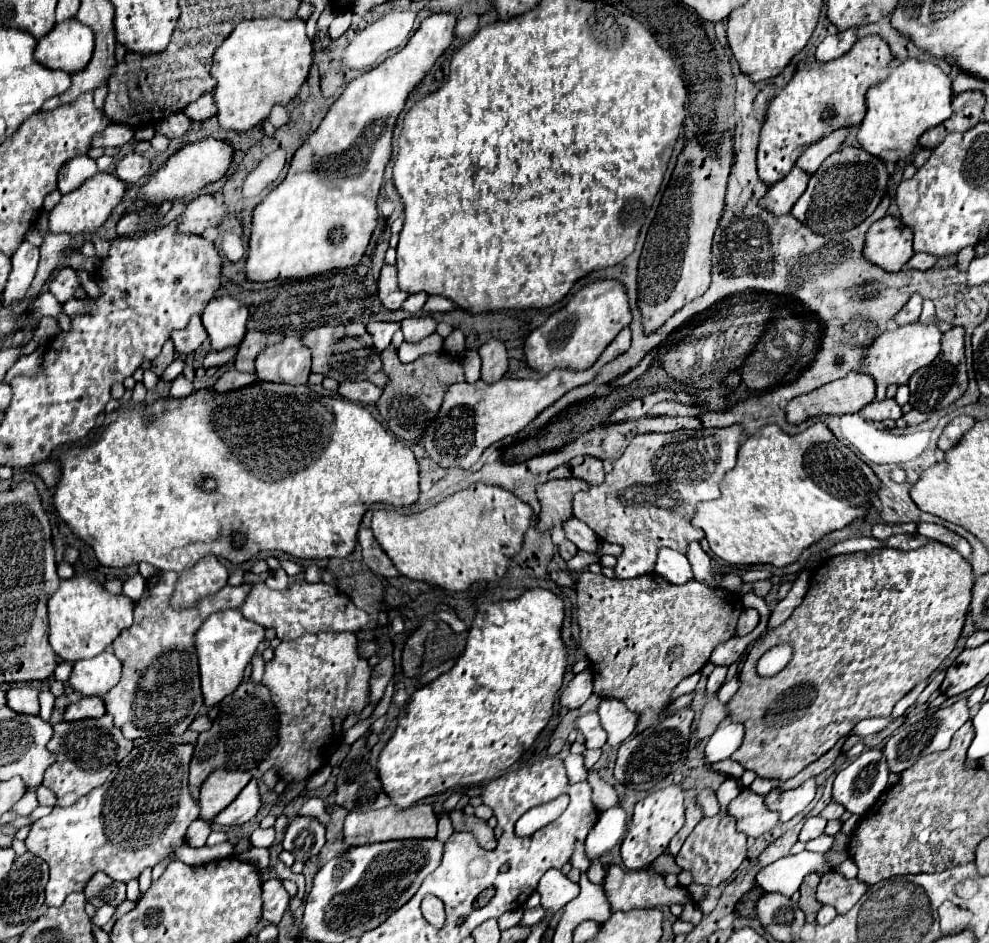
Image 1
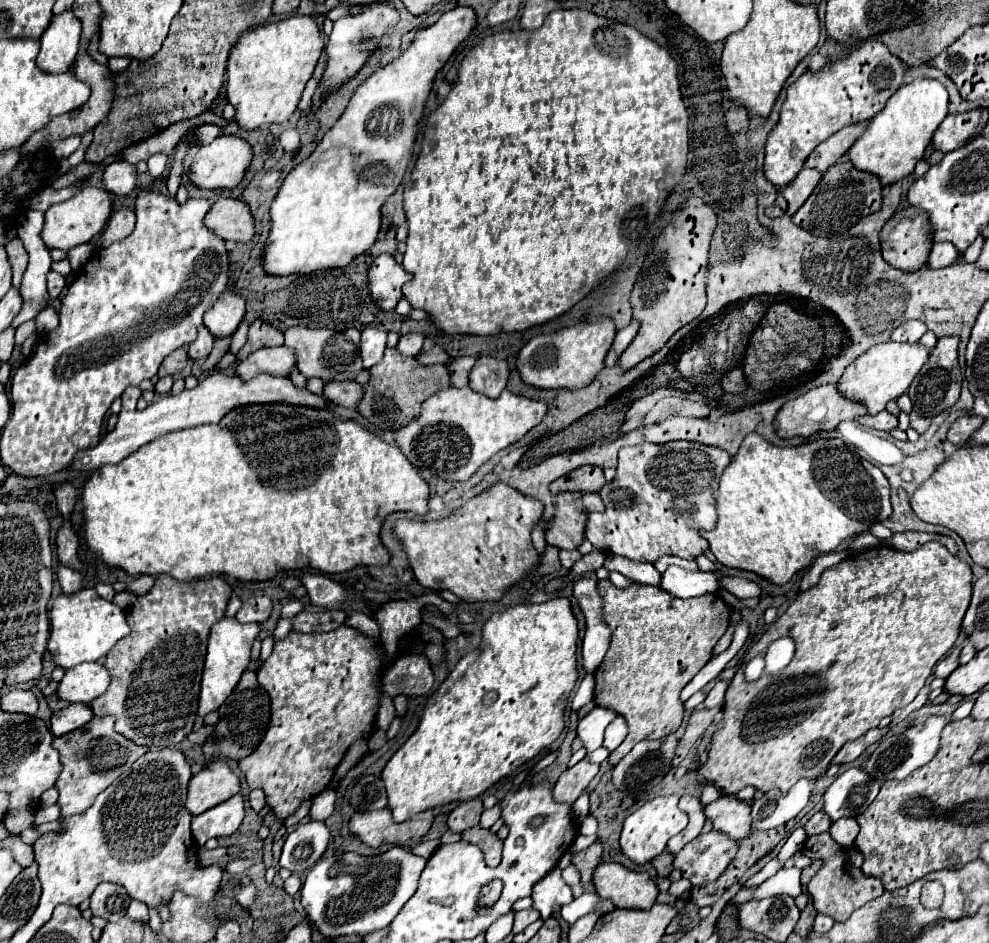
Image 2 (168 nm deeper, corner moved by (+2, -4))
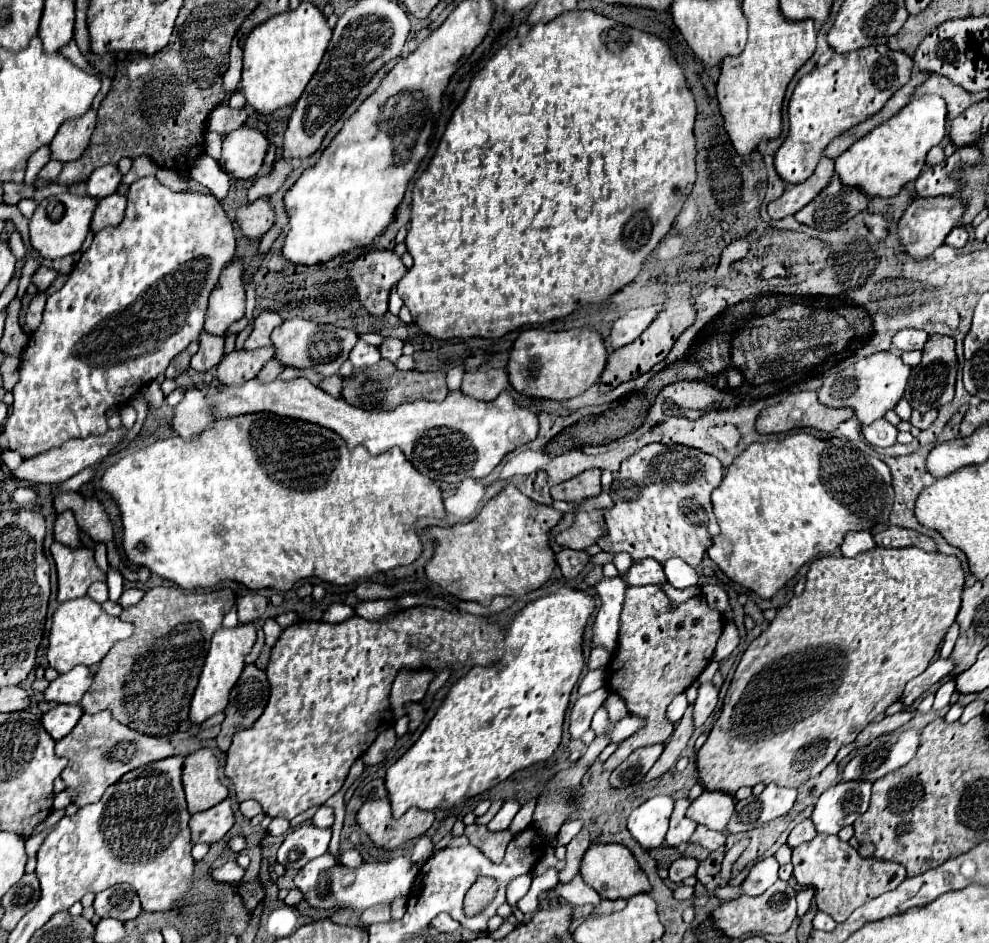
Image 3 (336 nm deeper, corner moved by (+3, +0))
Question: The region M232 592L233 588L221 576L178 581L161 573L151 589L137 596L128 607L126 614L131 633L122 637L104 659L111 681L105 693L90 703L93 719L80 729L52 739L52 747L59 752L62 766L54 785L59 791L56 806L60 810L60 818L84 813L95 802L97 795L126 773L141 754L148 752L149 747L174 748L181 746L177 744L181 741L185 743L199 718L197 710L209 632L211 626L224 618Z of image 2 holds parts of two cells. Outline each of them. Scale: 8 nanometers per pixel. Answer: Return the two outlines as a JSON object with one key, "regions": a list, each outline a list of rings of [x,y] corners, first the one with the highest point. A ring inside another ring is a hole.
{"regions":[[[[165,573],[159,574],[151,589],[137,596],[126,610],[131,633],[122,637],[104,659],[111,681],[109,688],[90,703],[96,717],[112,716],[117,733],[138,745],[152,749],[174,748],[185,743],[196,719],[202,671],[208,636],[217,621],[224,618],[233,588],[221,577],[210,576],[190,581],[178,581]]],[[[93,716],[80,729],[60,737],[54,736],[52,747],[59,752],[62,766],[61,774],[54,785],[59,791],[56,806],[60,810],[60,818],[84,813],[95,802],[99,793],[105,791],[122,773],[126,773],[141,754],[148,752],[146,746],[138,745],[117,733],[112,716]]]]}

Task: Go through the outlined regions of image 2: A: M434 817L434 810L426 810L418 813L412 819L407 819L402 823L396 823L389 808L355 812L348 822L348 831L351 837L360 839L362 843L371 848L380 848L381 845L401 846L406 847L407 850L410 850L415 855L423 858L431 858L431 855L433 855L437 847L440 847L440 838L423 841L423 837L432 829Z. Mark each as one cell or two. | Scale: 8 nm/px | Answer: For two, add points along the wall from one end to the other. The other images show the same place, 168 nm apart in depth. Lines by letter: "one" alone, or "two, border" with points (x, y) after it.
A: one

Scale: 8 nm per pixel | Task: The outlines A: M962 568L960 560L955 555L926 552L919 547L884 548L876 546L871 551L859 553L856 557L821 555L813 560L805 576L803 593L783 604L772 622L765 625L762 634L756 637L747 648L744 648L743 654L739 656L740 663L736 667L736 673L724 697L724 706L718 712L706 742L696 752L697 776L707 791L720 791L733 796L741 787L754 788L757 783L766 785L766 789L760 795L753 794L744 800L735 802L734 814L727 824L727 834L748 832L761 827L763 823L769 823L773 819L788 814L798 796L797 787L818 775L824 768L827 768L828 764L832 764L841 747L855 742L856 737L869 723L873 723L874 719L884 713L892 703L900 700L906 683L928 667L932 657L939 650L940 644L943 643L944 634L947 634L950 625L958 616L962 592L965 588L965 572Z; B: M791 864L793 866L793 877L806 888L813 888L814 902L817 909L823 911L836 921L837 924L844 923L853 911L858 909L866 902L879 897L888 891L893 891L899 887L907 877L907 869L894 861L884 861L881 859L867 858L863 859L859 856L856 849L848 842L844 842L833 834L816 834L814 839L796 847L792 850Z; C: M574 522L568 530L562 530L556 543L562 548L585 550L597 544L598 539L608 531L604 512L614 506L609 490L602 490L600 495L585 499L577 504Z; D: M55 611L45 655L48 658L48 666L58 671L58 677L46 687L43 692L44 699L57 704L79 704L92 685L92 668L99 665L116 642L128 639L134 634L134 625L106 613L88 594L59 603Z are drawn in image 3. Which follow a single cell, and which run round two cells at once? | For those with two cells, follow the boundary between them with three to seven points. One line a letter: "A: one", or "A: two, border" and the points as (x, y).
A: two, border (766, 785), (772, 783), (796, 788)
B: one
C: one
D: two, border (91, 668), (83, 664), (77, 664), (66, 672), (58, 674)

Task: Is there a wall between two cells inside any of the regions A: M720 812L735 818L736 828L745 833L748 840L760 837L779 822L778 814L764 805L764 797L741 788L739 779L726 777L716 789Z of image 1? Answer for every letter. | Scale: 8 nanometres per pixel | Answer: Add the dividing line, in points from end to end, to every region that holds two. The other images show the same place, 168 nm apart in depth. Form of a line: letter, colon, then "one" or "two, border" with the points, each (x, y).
A: two, border (741, 788), (726, 806), (726, 813)

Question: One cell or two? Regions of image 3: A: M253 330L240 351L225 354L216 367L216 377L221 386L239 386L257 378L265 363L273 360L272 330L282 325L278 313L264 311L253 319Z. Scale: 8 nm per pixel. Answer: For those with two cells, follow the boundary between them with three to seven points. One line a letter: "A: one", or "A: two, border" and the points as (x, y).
A: two, border (271, 346), (253, 349), (243, 348)

